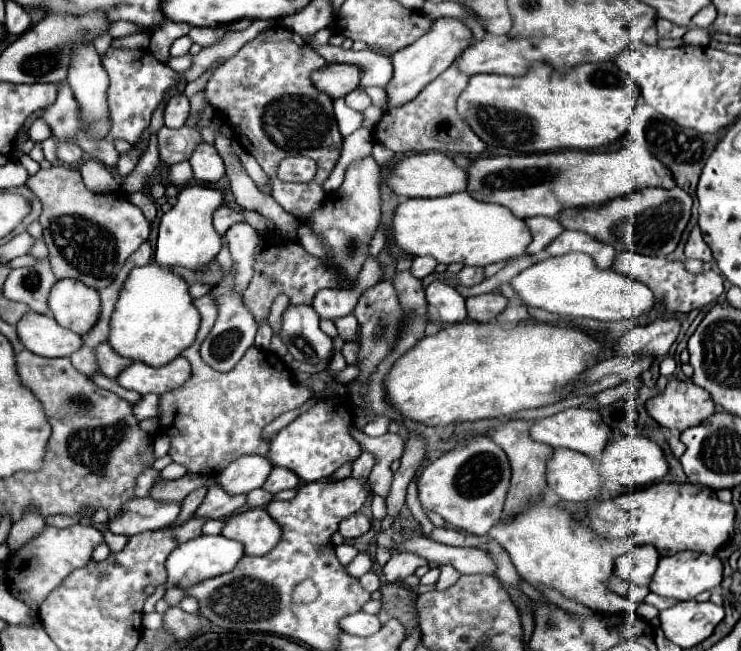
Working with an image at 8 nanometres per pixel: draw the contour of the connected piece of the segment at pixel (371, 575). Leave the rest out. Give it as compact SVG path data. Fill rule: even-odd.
M369 570L367 574L363 574L363 576L359 578L359 582L361 582L361 586L363 586L367 592L375 592L375 590L379 590L379 586L381 586L381 580L379 580L379 576L377 576L373 570Z

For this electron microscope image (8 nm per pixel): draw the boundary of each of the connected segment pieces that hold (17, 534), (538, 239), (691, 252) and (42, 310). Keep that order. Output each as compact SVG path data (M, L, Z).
M27 506L21 520L13 522L11 530L9 530L9 538L7 538L7 544L9 544L10 554L9 557L15 554L15 550L25 544L29 538L33 538L35 534L39 534L41 526L45 526L45 520L43 516L39 514L39 510L35 506Z
M535 216L535 218L529 218L525 220L531 228L531 234L533 234L533 242L527 246L527 252L529 254L537 254L541 252L543 248L547 248L561 232L563 232L563 226L559 224L559 220L555 218L545 218L545 216Z
M695 226L689 234L689 240L685 244L685 256L687 258L699 258L703 262L709 262L713 256L711 256L711 250L707 248L705 240L701 238L701 232L699 232L699 226Z
M43 258L35 266L11 270L3 284L3 294L7 300L27 302L27 306L37 314L49 314L47 298L55 282L57 278L51 272L49 260Z

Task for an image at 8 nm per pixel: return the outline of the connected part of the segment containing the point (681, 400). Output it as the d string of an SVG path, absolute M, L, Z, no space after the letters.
M671 380L667 388L647 402L647 412L669 430L687 430L715 412L711 394L691 380Z

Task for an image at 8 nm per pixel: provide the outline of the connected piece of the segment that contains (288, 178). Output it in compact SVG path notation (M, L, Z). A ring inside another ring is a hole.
M285 158L279 164L277 178L285 182L311 182L317 172L317 164L309 158Z

